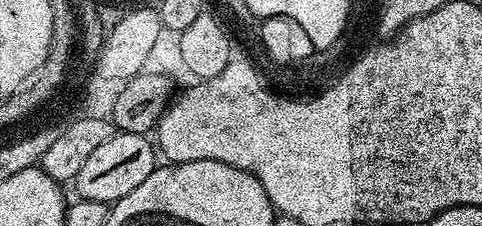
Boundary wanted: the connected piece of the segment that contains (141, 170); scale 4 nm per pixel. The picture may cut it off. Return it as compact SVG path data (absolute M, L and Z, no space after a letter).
M117 132L101 148L95 149L81 164L77 176L73 180L75 194L89 200L101 200L108 204L114 204L129 196L141 180L148 178L157 169L157 150L150 137L141 134L124 134Z

